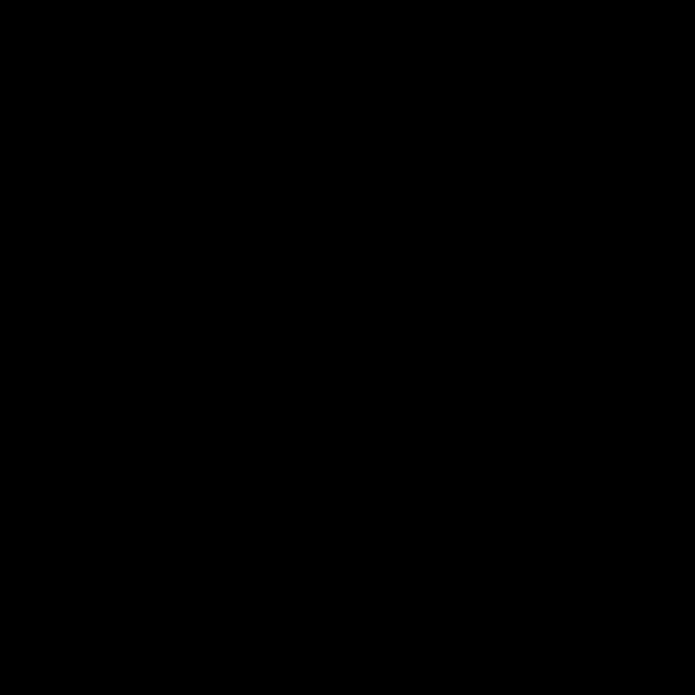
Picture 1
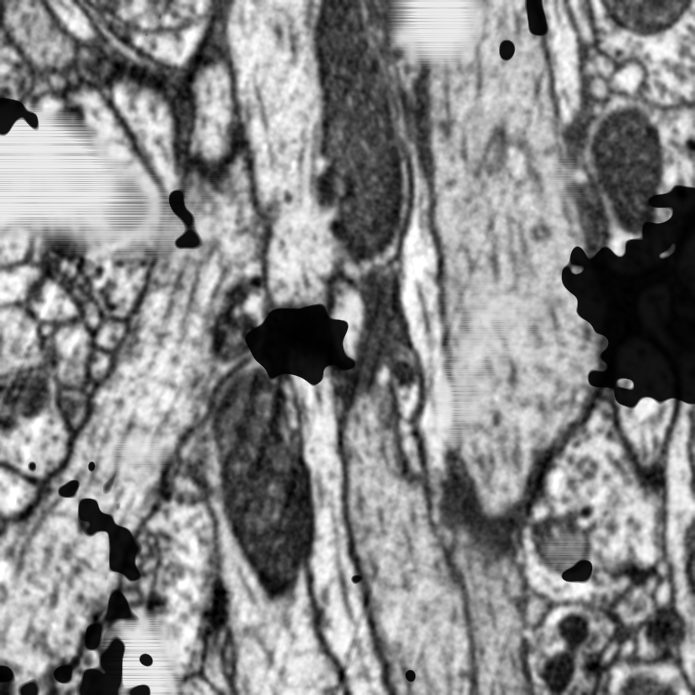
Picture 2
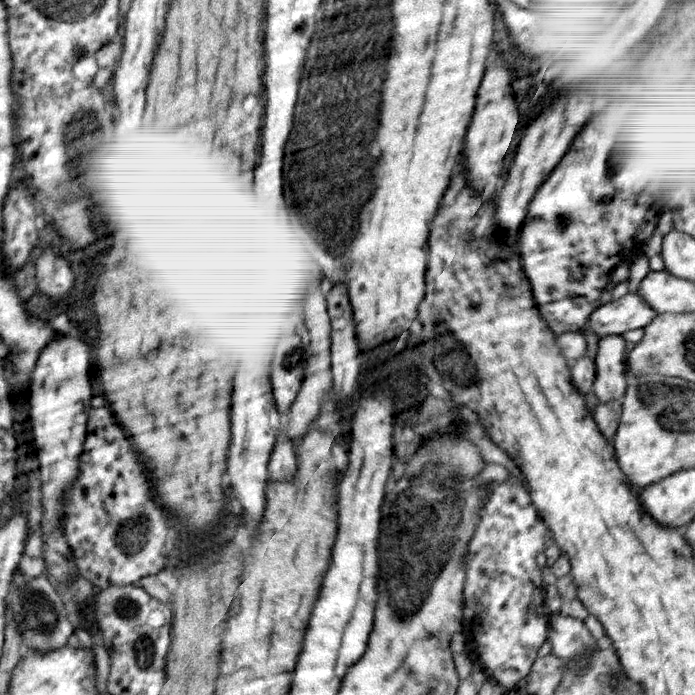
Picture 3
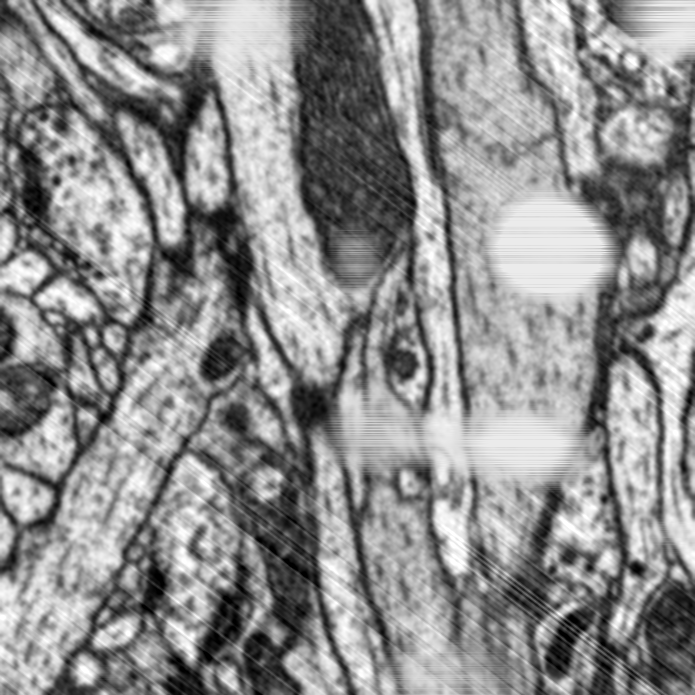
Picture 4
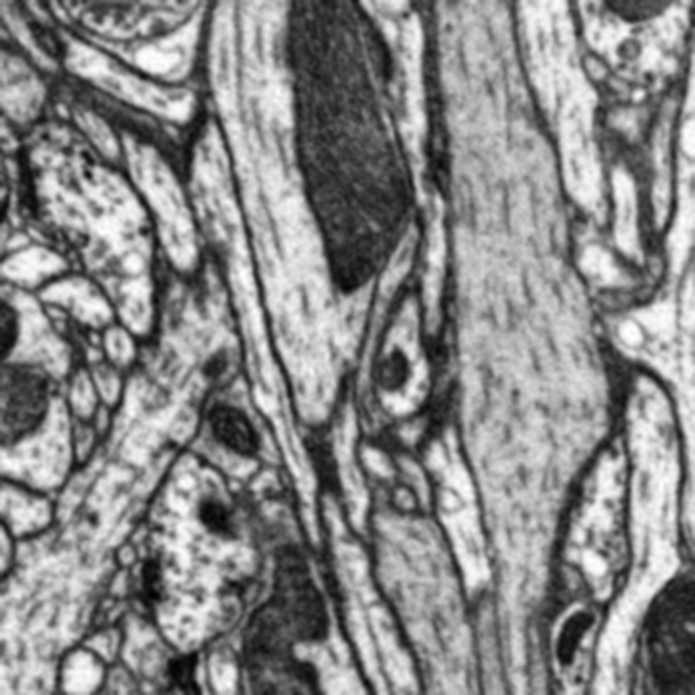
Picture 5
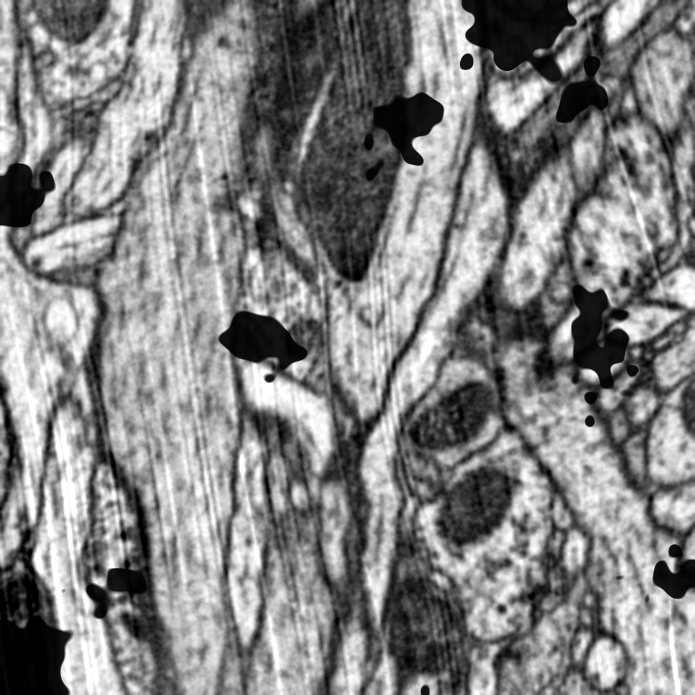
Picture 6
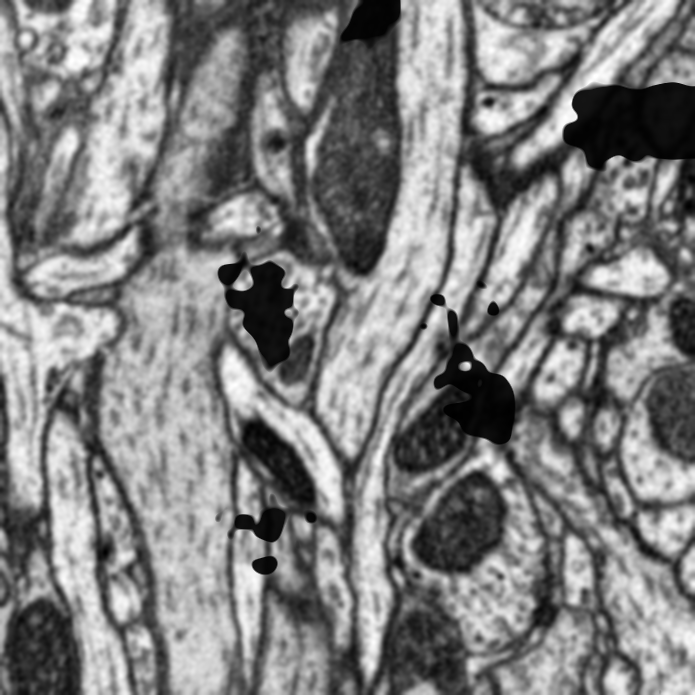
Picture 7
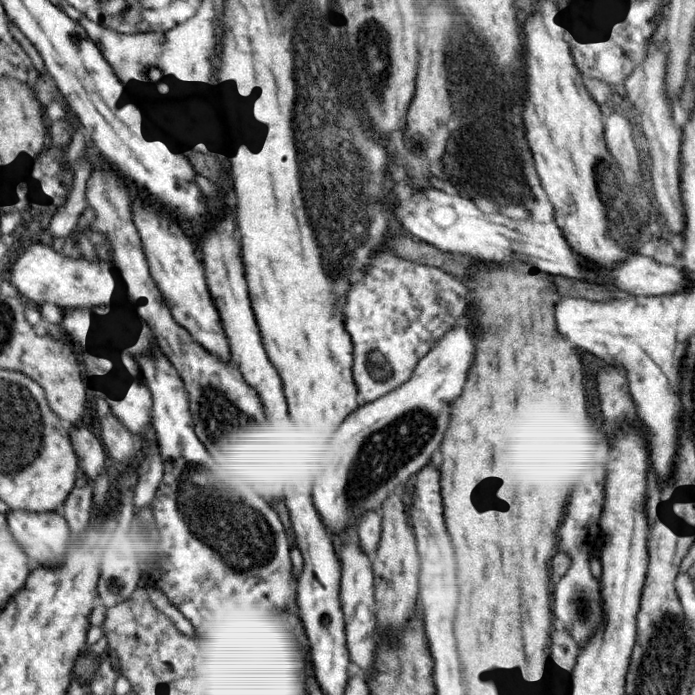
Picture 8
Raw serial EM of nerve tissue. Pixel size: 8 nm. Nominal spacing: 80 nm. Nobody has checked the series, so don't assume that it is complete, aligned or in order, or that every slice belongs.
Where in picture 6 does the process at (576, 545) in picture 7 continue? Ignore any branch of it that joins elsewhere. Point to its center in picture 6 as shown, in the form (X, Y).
(574, 549)

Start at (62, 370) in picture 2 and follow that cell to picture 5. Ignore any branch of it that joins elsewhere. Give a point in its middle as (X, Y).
(84, 399)

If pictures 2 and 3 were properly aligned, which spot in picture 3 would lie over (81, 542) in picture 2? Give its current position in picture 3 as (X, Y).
(611, 546)

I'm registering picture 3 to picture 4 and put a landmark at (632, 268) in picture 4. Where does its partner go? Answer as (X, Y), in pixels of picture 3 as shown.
(66, 269)

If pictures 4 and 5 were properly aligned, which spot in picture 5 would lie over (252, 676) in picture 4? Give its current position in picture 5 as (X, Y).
(254, 663)

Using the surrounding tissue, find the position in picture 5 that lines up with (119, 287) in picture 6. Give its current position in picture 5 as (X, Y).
(564, 307)

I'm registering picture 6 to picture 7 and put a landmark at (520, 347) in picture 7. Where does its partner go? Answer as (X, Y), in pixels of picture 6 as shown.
(545, 354)

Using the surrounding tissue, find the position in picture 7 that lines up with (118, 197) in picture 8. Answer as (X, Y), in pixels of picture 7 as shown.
(567, 187)

